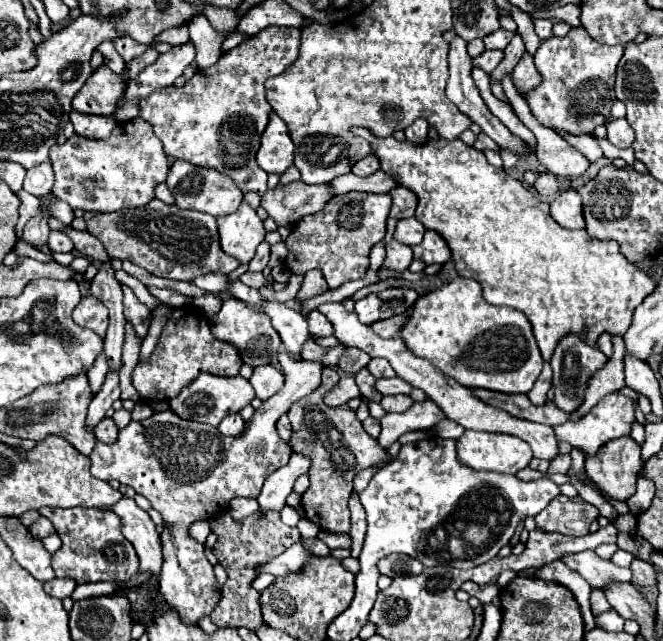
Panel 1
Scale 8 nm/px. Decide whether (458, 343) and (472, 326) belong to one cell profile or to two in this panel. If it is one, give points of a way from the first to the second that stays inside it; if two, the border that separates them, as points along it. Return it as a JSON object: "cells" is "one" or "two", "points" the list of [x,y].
{"cells":"one","points":[[466,336]]}

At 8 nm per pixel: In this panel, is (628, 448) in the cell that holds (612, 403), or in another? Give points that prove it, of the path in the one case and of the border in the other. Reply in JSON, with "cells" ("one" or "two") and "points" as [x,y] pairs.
{"cells":"two","points":[[586,457],[593,457],[597,453],[597,450],[600,450],[600,447],[602,445],[605,445],[608,441],[612,441],[612,439],[630,437]]}

